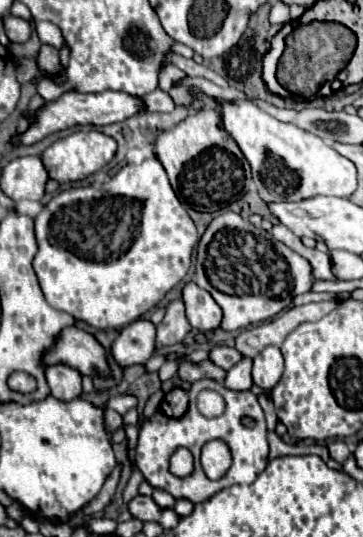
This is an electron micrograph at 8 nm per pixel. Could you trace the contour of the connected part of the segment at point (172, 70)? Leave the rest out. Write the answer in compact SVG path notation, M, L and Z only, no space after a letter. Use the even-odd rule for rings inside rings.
M164 61L162 67L160 67L160 75L158 75L158 79L160 79L160 89L162 89L162 91L170 91L170 87L174 85L174 81L178 81L178 79L182 79L182 77L184 77L184 73L182 73L176 65Z

